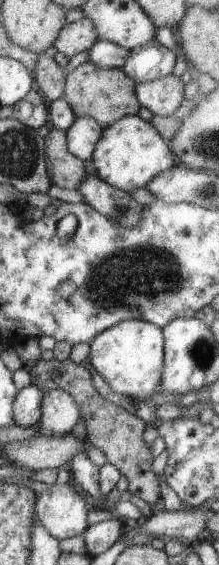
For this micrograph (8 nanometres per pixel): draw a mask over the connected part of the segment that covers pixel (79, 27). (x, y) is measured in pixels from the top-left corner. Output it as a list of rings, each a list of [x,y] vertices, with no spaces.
[[[87,18],[66,27],[59,33],[55,41],[57,52],[66,57],[74,57],[82,52],[89,52],[91,47],[98,41],[98,32],[95,25]]]

